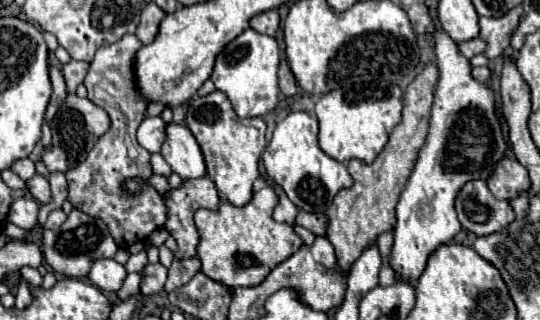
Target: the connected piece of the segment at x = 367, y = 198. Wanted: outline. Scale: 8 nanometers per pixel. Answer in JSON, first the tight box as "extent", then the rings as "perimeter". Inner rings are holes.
{"extent":[327,64,439,272],"perimeter":[[[435,64],[425,66],[403,92],[403,120],[391,132],[389,142],[381,150],[381,154],[371,164],[365,164],[357,158],[347,162],[349,174],[353,178],[353,186],[339,190],[333,200],[333,206],[327,210],[327,218],[329,218],[327,240],[335,246],[339,268],[345,272],[379,234],[395,226],[395,206],[397,206],[399,194],[407,178],[411,176],[419,150],[423,148],[425,138],[427,138],[433,92],[435,92],[437,80],[439,80],[437,66]]]}

